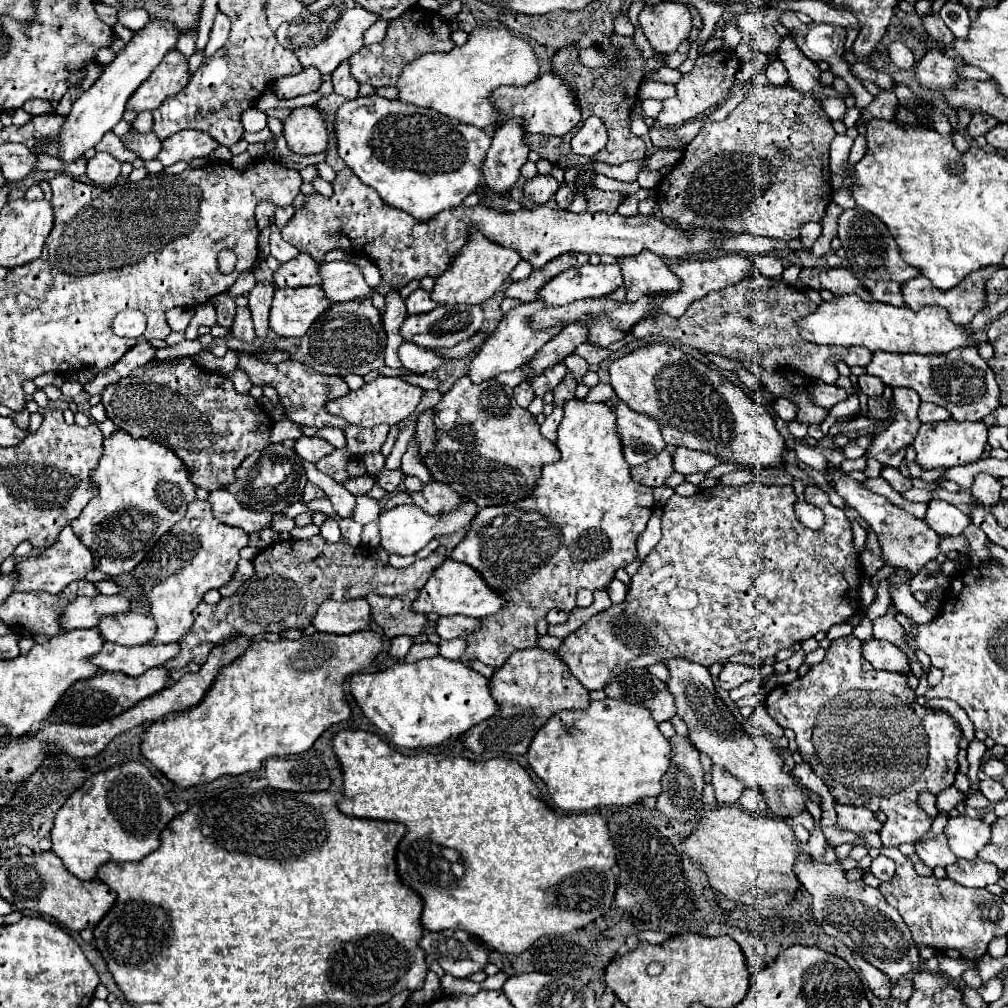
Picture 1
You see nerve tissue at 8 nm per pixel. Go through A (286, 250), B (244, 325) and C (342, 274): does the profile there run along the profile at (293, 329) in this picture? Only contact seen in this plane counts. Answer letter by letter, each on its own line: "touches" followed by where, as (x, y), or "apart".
A: apart
B: apart
C: touches (326, 295)

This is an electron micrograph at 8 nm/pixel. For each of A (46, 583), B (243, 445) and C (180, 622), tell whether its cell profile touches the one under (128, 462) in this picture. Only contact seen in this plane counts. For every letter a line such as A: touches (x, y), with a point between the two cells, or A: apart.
A: touches (85, 544)
B: touches (167, 447)
C: touches (163, 534)

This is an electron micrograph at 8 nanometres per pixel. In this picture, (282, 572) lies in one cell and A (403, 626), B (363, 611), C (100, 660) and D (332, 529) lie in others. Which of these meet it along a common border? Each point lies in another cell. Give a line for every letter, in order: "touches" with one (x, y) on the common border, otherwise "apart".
A: touches (392, 595)
B: touches (336, 600)
C: touches (176, 653)
D: touches (327, 540)

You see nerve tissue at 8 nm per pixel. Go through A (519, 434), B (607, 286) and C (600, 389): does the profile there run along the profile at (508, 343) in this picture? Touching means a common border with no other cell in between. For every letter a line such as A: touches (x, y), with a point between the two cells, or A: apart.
A: touches (480, 381)
B: touches (543, 301)
C: apart

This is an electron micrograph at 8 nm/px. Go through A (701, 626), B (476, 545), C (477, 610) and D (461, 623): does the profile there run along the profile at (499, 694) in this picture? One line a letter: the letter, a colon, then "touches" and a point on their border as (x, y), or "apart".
A: touches (571, 672)
B: touches (513, 653)
C: apart
D: apart

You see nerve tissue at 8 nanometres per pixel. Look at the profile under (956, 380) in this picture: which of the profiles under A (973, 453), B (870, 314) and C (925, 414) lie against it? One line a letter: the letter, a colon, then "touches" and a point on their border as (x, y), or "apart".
A: touches (965, 421)
B: touches (923, 352)
C: touches (938, 405)

